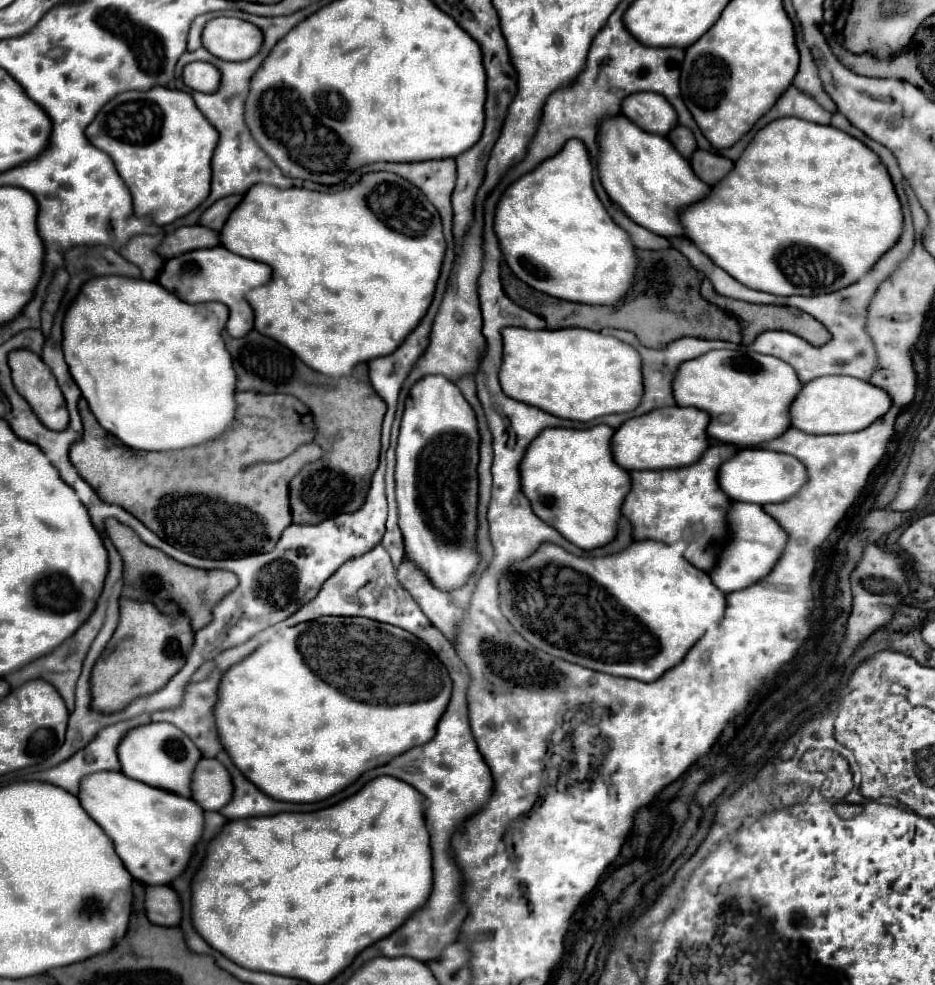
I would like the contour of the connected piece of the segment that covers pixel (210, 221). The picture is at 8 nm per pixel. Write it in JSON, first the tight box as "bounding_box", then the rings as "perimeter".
{"bounding_box":[199,195,241,231],"perimeter":[[[231,195],[225,199],[219,199],[217,203],[213,203],[211,207],[207,207],[201,217],[199,217],[199,225],[213,229],[213,231],[221,231],[221,227],[225,225],[229,213],[237,207],[237,203],[241,201],[241,195]]]}

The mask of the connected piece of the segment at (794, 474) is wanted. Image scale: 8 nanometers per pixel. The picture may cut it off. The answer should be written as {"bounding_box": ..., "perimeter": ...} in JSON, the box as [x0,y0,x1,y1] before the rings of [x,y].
{"bounding_box":[717,449,805,505],"perimeter":[[[741,449],[733,455],[733,459],[721,463],[717,481],[721,491],[725,491],[733,501],[757,505],[781,503],[801,489],[801,485],[805,483],[805,467],[787,453],[777,453],[769,449]]]}

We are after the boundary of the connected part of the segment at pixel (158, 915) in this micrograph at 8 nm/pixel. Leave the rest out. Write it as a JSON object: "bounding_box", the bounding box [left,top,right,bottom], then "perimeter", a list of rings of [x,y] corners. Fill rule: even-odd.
{"bounding_box":[145,885,181,927],"perimeter":[[[169,885],[145,887],[145,913],[155,925],[173,927],[181,921],[181,905],[177,893]]]}

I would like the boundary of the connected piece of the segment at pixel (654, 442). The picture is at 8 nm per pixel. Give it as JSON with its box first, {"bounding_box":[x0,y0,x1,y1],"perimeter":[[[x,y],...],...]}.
{"bounding_box":[611,407,709,469],"perimeter":[[[661,407],[647,415],[627,419],[611,439],[613,461],[625,469],[675,469],[695,463],[709,447],[709,415],[695,407]]]}

